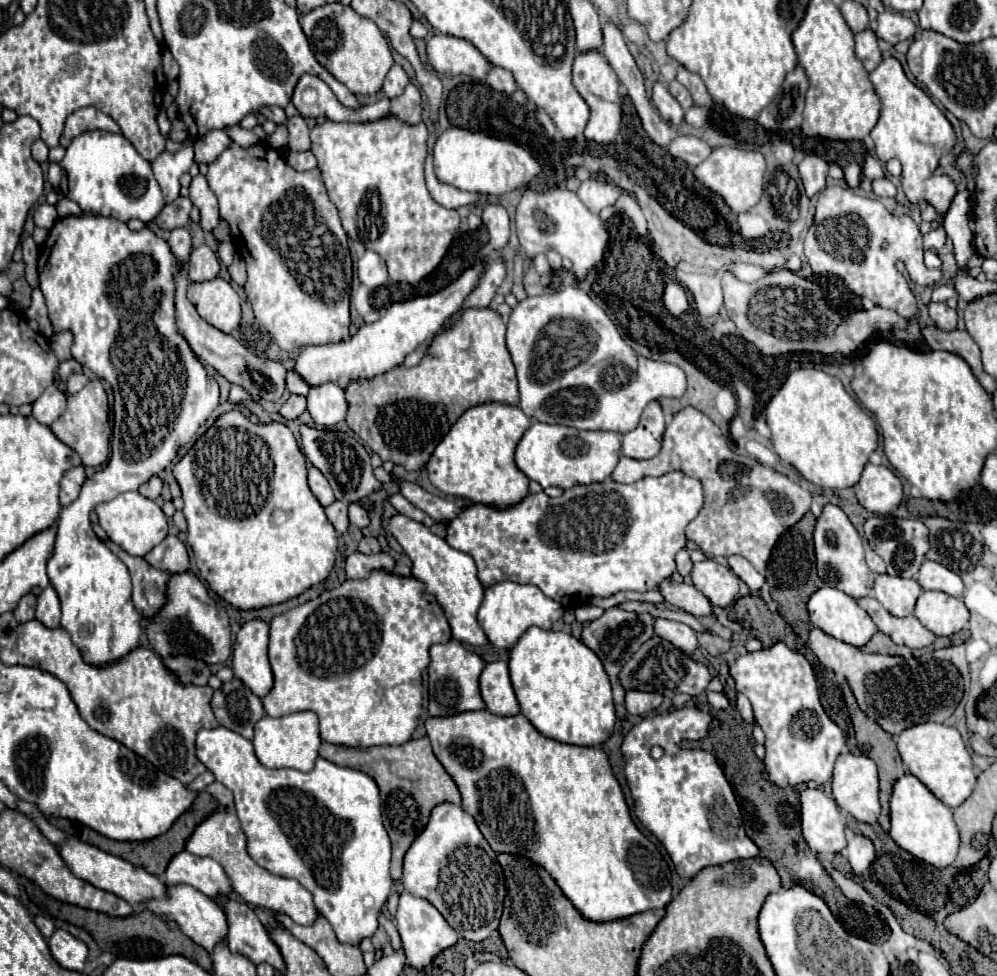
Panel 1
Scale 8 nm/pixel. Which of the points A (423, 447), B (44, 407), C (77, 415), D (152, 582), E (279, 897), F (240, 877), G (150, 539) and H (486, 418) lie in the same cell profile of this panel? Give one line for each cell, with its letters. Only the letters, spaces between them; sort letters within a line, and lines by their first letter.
A
B
C
D
E F
G
H

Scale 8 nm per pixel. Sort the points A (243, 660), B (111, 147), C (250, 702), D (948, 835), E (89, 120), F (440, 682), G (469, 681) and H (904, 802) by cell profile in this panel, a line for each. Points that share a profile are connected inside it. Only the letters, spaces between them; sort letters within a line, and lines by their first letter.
A
B
C
D H
E
F G

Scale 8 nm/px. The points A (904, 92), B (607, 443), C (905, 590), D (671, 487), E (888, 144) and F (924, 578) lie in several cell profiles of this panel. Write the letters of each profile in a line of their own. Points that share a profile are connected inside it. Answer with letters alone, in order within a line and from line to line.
A E
B
C
D
F

